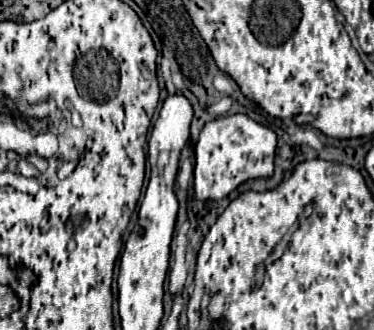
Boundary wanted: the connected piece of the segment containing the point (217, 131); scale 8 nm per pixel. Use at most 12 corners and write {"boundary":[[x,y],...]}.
{"boundary":[[245,114],[207,122],[195,196],[273,174],[277,136]]}

